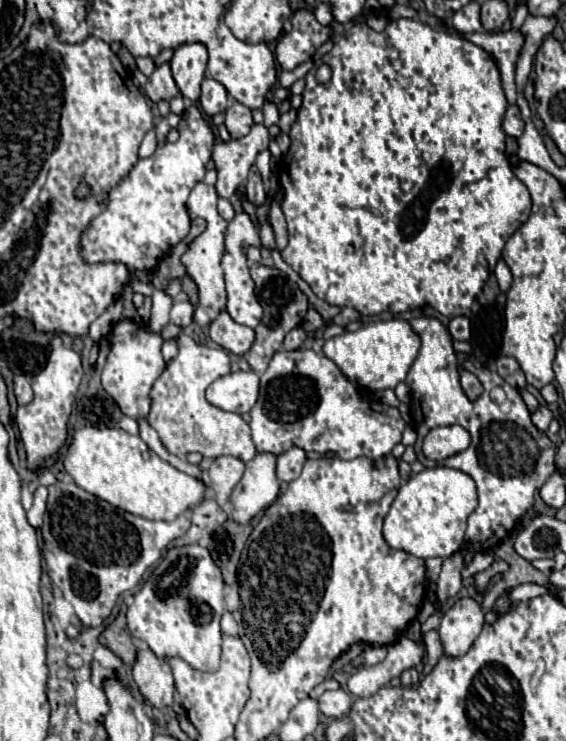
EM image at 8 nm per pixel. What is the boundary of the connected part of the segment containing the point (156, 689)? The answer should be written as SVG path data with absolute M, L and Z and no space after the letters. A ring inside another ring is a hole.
M138 649L136 663L132 665L132 677L140 693L148 699L150 705L158 709L172 705L172 697L174 697L172 669L150 649L144 649L144 651Z

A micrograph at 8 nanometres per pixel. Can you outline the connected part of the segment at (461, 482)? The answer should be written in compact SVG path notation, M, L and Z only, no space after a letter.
M450 467L424 469L412 475L400 489L384 519L384 539L392 549L406 551L414 557L450 557L462 547L466 517L478 505L474 481L466 473Z

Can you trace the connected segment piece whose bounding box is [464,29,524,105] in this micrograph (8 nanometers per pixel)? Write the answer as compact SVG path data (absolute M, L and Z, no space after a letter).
M502 31L502 33L466 33L466 39L472 43L488 49L490 55L494 55L498 67L500 67L501 82L504 85L504 93L508 103L516 103L516 83L514 83L514 69L518 53L524 45L524 35L520 31Z

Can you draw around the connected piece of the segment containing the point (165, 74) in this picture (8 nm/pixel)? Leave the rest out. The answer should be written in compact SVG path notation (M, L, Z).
M160 65L150 77L148 77L148 83L144 85L144 93L154 101L170 101L172 97L178 95L178 87L170 75L170 65Z

